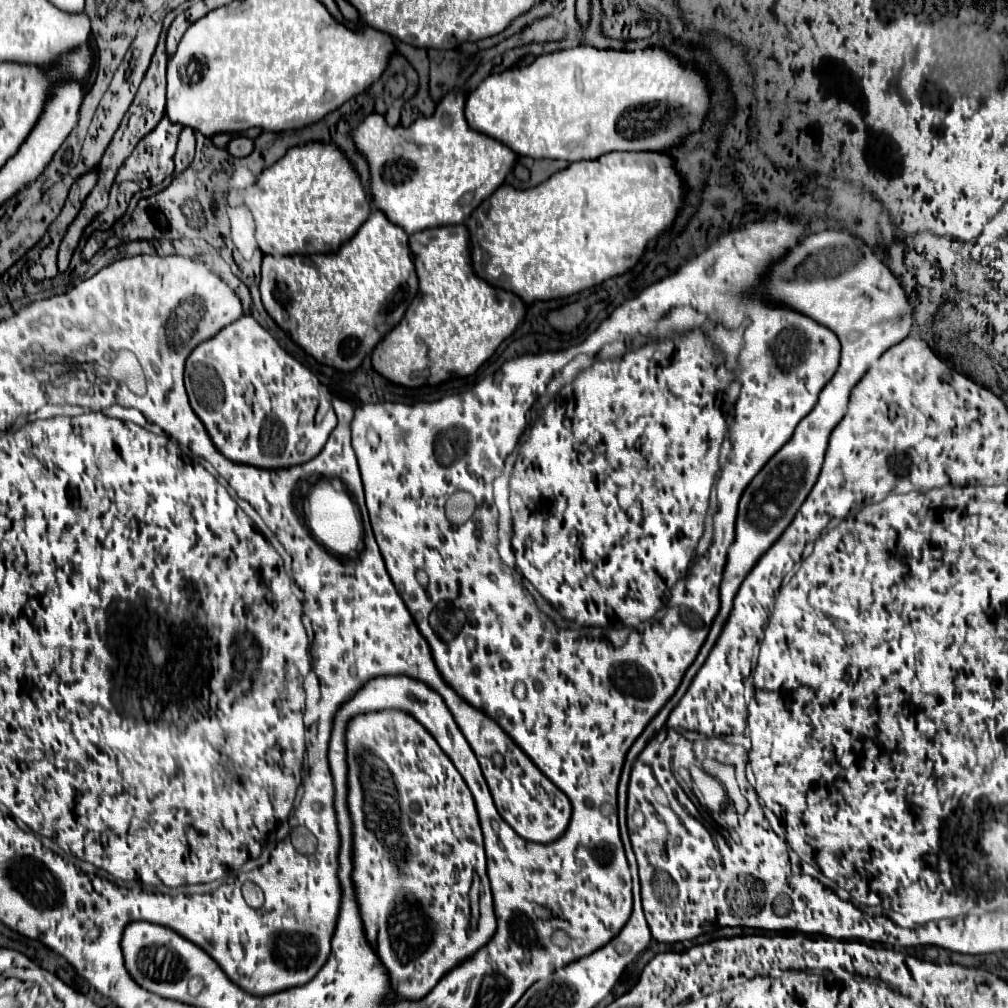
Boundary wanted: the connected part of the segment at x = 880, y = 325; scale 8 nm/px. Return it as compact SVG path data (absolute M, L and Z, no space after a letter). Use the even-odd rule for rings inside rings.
M820 231L806 235L780 263L772 267L764 283L764 293L774 303L788 305L790 309L796 309L798 313L804 313L832 329L842 343L842 359L836 375L822 389L812 413L798 423L792 439L764 465L762 473L754 477L742 495L736 521L736 541L728 553L726 573L722 579L720 613L714 619L706 645L700 649L694 665L706 663L708 653L730 617L734 597L742 581L758 559L784 533L818 481L830 433L846 413L850 391L868 371L872 361L908 337L914 323L914 307L910 305L908 295L896 275L886 263L882 263L872 247L844 231Z

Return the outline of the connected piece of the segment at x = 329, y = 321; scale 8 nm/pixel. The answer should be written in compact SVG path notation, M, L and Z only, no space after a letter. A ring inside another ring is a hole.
M372 211L368 221L346 245L342 245L338 253L310 257L266 255L262 261L260 293L268 315L278 323L280 329L290 333L292 341L298 343L308 355L312 355L318 363L334 367L338 371L354 371L360 367L362 359L376 347L376 343L394 325L400 323L408 305L418 293L418 277L408 247L408 235L402 227L390 223L382 211Z

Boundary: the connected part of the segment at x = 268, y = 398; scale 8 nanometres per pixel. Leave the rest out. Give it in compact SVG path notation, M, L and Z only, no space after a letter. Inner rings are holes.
M244 315L238 321L224 327L216 337L200 343L186 363L186 389L190 397L190 405L194 413L202 419L212 443L216 449L230 461L252 465L260 469L286 469L301 465L320 453L337 421L331 421L331 429L322 429L315 422L316 411L320 405L319 387L321 382L314 373L294 357L282 349L276 339L252 315ZM248 385L254 385L254 401L252 407L244 405L244 391Z

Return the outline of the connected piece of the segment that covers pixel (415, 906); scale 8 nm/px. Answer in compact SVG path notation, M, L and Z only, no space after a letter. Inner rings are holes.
M384 709L384 711L372 711L372 713L362 713L356 715L354 721L348 723L346 731L346 749L348 749L348 811L352 817L352 839L354 839L354 849L352 849L352 881L356 889L356 901L360 909L360 919L364 923L366 939L370 945L374 945L376 955L380 957L382 965L388 969L390 975L390 987L392 993L388 997L390 1003L400 1003L400 1001L420 1001L426 997L436 983L454 967L470 959L478 949L482 949L496 933L496 915L494 915L494 905L492 905L492 889L486 873L486 855L484 855L484 837L478 821L478 811L474 797L450 761L450 757L440 749L440 745L434 741L434 737L418 725L418 721L398 709ZM474 877L478 877L480 883L480 893L478 893L478 907L472 909L470 905L470 887L474 885Z

